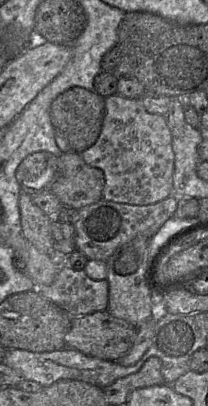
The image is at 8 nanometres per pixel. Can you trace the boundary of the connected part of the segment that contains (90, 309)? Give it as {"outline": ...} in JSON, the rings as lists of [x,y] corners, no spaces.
{"outline":[[[63,266],[49,286],[38,289],[72,318],[107,310],[107,280],[93,280],[84,270]]]}

